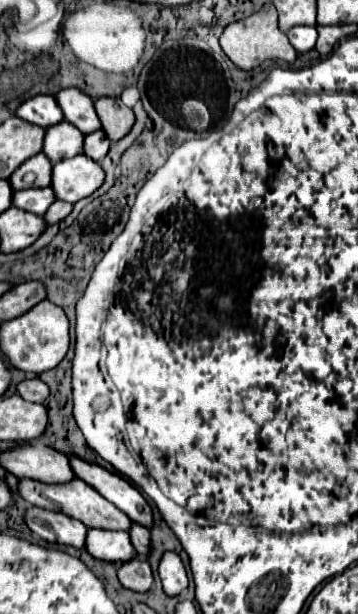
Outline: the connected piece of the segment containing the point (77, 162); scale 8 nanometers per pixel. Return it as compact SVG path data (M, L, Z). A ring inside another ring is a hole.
M81 153L77 157L73 157L73 159L63 159L61 163L57 163L53 167L53 183L51 183L51 187L53 187L53 191L57 191L57 199L67 201L67 203L77 203L77 201L89 197L93 191L97 191L103 185L103 181L105 181L103 167L97 161L93 161L91 157Z

